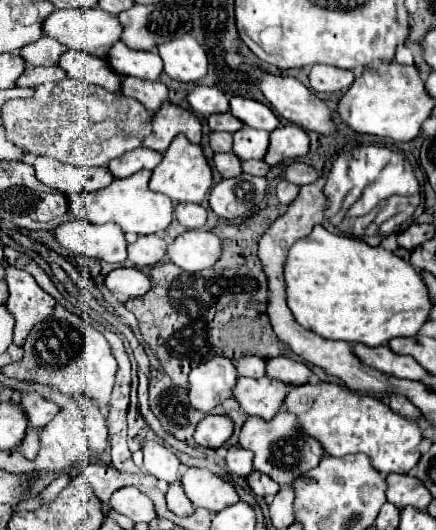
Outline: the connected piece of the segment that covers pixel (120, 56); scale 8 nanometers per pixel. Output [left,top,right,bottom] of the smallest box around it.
[108,42,162,80]

